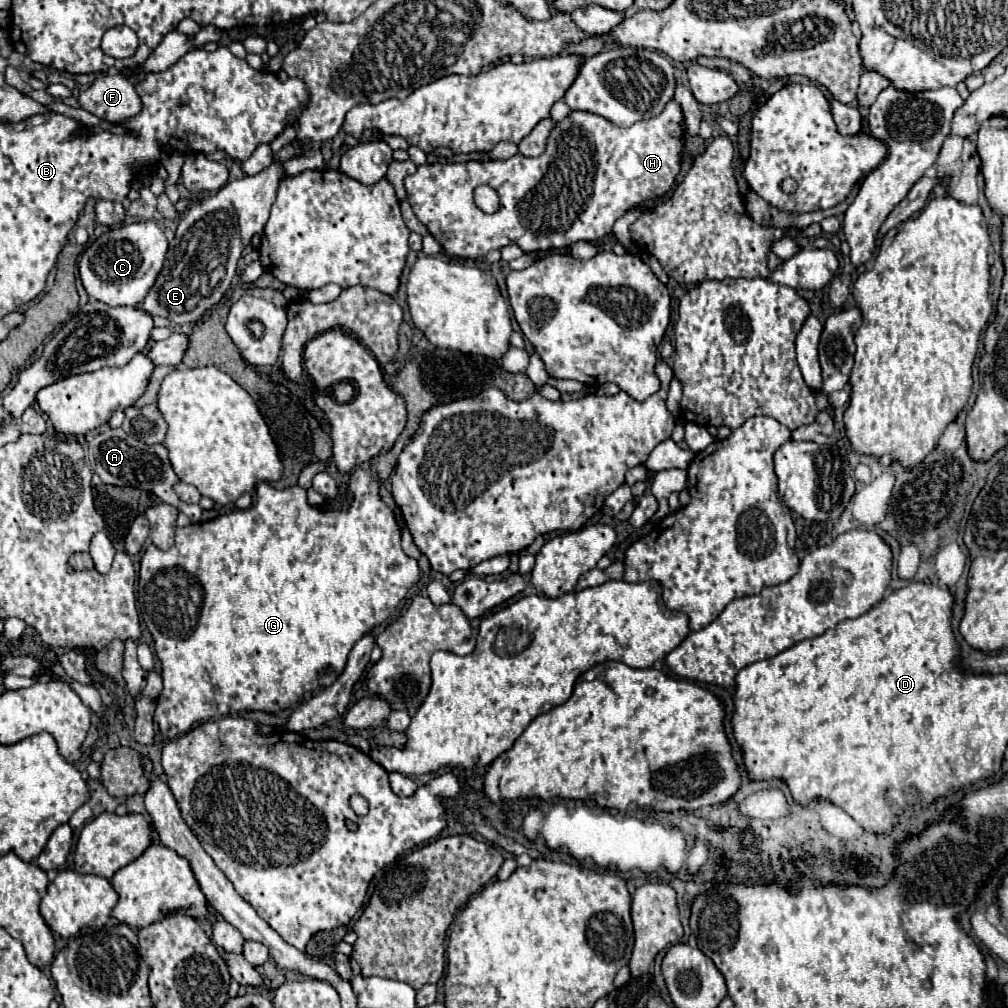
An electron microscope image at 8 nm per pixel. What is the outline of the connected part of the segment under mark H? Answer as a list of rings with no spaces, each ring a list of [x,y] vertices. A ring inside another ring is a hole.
[[[676,100],[668,102],[662,114],[632,124],[630,128],[620,128],[602,116],[592,112],[572,112],[564,120],[556,122],[544,154],[528,158],[517,153],[508,160],[486,160],[486,162],[462,162],[462,164],[422,164],[418,170],[406,178],[404,186],[408,192],[408,202],[416,218],[430,230],[430,234],[440,242],[444,252],[456,258],[478,258],[486,256],[490,250],[500,250],[510,242],[528,252],[542,252],[552,248],[566,248],[574,242],[586,240],[594,242],[612,232],[614,222],[634,208],[636,204],[664,196],[676,174],[680,172],[680,152],[684,138],[684,118],[682,108]],[[480,184],[488,184],[500,196],[500,208],[494,214],[482,212],[474,204],[474,190]]]

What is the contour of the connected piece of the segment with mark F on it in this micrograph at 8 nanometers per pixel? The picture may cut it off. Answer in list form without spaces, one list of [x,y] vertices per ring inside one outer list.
[[[106,74],[78,96],[80,108],[112,124],[134,118],[140,110],[140,98],[134,86],[122,74]]]

